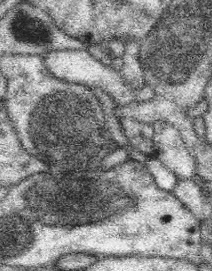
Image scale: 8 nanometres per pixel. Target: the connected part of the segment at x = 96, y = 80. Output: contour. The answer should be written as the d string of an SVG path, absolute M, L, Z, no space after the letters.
M87 49L51 50L51 52L47 52L47 54L43 54L42 56L47 71L59 80L67 83L85 85L89 89L100 88L105 94L111 96L119 107L138 102L138 100L136 100L136 89L129 86L124 81L124 78L121 78L119 71L113 69L110 64L106 65L105 62L103 63L101 60L95 59Z

